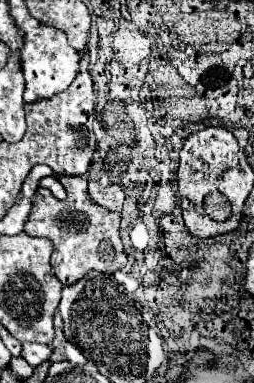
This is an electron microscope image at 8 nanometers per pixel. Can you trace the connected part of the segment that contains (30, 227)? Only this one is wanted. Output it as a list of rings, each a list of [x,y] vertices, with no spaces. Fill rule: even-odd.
[[[71,177],[71,183],[67,179],[61,179],[61,185],[67,191],[65,201],[55,199],[49,189],[39,187],[35,191],[33,207],[31,207],[27,223],[25,223],[25,233],[27,235],[31,235],[31,237],[47,237],[47,239],[53,241],[55,251],[51,255],[51,267],[53,267],[53,273],[57,275],[57,279],[61,281],[61,285],[75,285],[89,271],[99,271],[99,273],[105,273],[105,275],[113,275],[115,271],[125,267],[127,255],[123,251],[123,243],[121,243],[121,235],[119,235],[121,213],[109,211],[109,209],[93,203],[93,199],[87,193],[87,179],[85,177]]]

